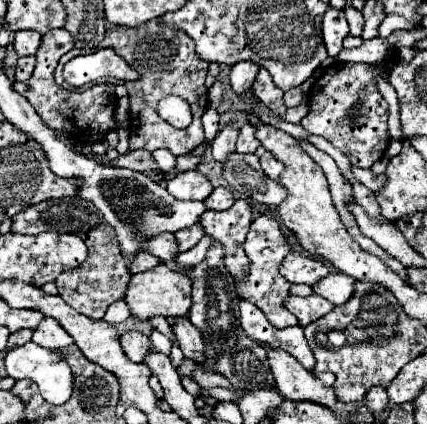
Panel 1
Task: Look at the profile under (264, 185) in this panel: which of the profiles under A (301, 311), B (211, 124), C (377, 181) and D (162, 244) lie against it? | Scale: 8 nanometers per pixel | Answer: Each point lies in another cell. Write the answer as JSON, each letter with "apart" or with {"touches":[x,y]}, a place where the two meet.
{"A":"apart","B":"apart","C":"apart","D":"apart"}

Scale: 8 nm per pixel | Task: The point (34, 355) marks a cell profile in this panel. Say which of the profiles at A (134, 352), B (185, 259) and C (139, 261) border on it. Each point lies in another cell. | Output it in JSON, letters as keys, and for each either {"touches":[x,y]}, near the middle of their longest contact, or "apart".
{"A":"apart","B":"apart","C":"apart"}

